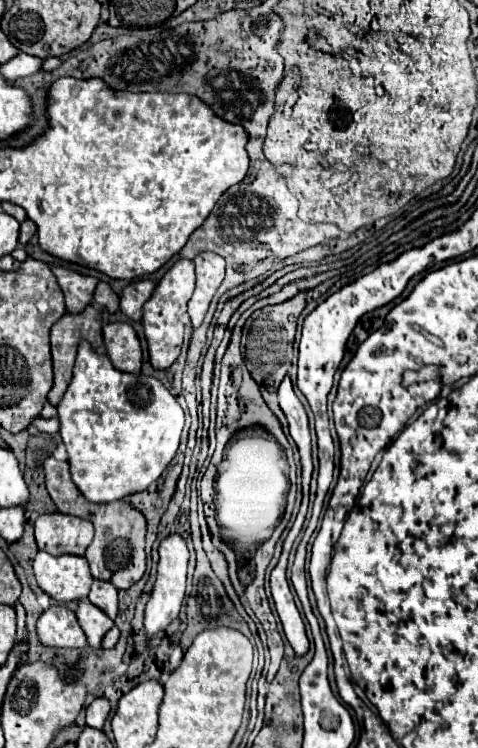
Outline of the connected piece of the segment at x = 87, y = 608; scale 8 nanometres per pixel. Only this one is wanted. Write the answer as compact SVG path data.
M82 600L78 604L76 618L88 638L88 646L94 650L102 648L102 638L114 626L114 622L110 622L110 618L106 618L106 614L102 614L96 606L90 606L90 602L86 602L86 600Z

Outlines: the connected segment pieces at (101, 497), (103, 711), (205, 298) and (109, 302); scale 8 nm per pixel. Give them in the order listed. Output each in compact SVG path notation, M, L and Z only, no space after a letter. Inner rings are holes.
M82 342L78 348L74 378L58 404L58 418L60 436L68 450L72 480L90 502L124 500L136 492L144 492L162 476L166 466L176 456L184 426L184 412L180 404L158 378L118 372L108 356L92 352L88 342Z
M106 698L94 700L94 702L86 708L86 724L88 724L90 728L102 730L108 712L110 712L110 706L108 706L108 700L106 700Z
M202 252L194 258L196 266L196 290L188 302L188 316L194 328L198 328L206 316L212 296L224 280L224 258L212 252Z
M100 282L96 286L96 294L94 294L94 302L104 306L110 314L118 312L118 296L112 292L112 288L106 282Z

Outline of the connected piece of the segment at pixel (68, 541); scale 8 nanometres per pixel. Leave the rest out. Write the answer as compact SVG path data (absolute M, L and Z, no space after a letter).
M60 512L42 514L36 520L36 544L52 556L74 554L84 556L84 550L94 538L94 526L88 520L76 516L64 516Z

